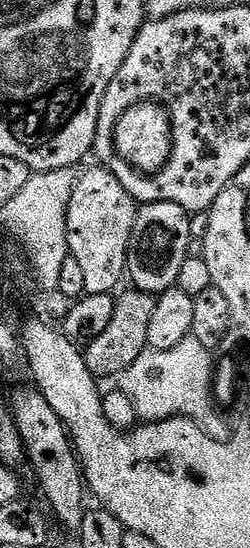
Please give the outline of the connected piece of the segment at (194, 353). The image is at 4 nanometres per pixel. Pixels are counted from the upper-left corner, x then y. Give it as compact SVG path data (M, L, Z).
M186 337L166 351L146 349L134 363L120 372L119 390L133 403L137 419L158 423L164 419L192 419L198 425L210 425L217 419L213 412L213 358L199 341Z

